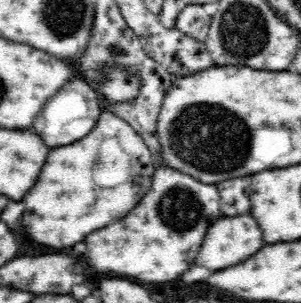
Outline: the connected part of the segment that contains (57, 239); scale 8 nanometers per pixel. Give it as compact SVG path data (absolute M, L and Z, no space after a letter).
M102 112L89 134L69 146L57 146L49 152L33 190L29 190L23 198L25 232L39 244L63 248L81 242L87 234L107 226L111 220L123 218L133 206L137 206L137 202L145 196L145 190L151 186L155 170L151 164L151 154L143 137L131 125L111 112Z

